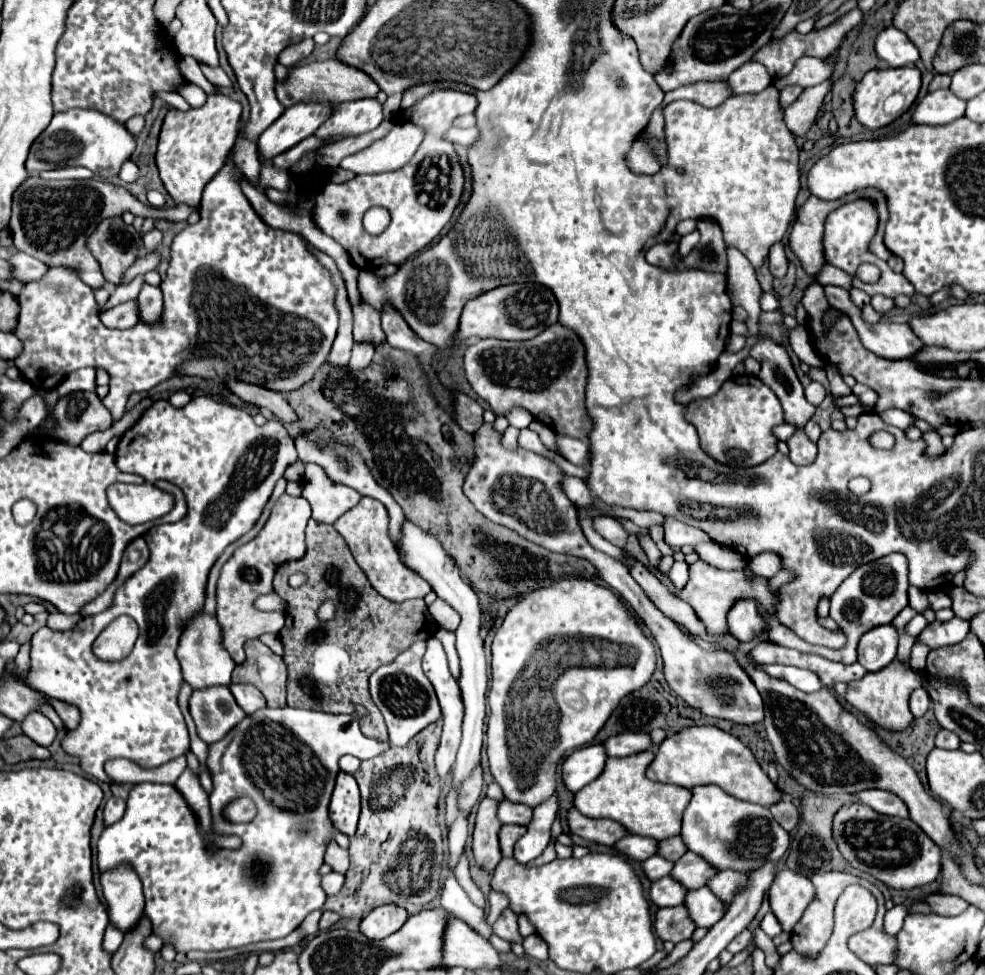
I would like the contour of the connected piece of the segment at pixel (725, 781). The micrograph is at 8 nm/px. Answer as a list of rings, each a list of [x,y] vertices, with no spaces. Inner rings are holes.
[[[690,726],[666,736],[656,752],[656,758],[646,768],[646,778],[664,784],[678,784],[684,788],[716,784],[734,798],[762,806],[772,806],[780,800],[780,792],[762,772],[754,754],[738,738],[716,726]]]

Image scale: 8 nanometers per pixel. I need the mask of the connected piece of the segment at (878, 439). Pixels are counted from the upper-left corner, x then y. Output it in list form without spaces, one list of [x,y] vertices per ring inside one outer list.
[[[876,432],[870,437],[869,441],[874,447],[880,449],[892,448],[895,443],[894,437],[888,432]]]

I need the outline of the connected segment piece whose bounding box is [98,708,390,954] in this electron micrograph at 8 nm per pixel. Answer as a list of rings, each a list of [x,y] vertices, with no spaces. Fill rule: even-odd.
[[[262,708],[246,716],[230,732],[230,742],[224,738],[218,744],[210,744],[208,750],[208,758],[214,758],[214,764],[206,764],[214,782],[210,792],[214,830],[240,836],[240,848],[208,850],[198,832],[198,820],[178,788],[174,784],[142,782],[132,786],[124,818],[102,832],[98,840],[98,868],[100,872],[108,872],[120,864],[128,864],[138,874],[144,884],[144,914],[152,922],[152,932],[160,936],[164,944],[174,946],[176,952],[216,952],[284,938],[294,932],[310,912],[322,908],[326,900],[320,886],[320,866],[324,864],[326,844],[334,836],[334,826],[328,820],[328,802],[334,790],[338,760],[344,754],[368,760],[388,746],[388,742],[366,738],[358,728],[358,720],[352,716],[294,708]],[[242,796],[254,800],[258,808],[256,818],[248,824],[224,820],[224,808]]]

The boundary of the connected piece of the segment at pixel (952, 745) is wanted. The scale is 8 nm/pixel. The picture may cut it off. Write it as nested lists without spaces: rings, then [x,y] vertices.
[[[940,730],[940,732],[936,734],[936,746],[948,748],[948,750],[956,750],[956,748],[960,746],[960,738],[958,738],[954,732]]]

